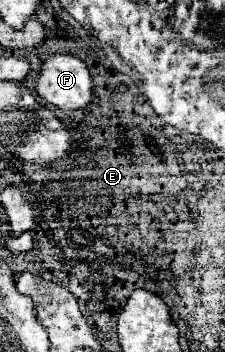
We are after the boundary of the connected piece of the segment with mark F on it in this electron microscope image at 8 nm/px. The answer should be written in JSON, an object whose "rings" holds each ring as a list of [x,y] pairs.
{"rings":[[[53,54],[39,66],[35,90],[55,108],[79,110],[91,102],[93,82],[83,60],[71,54]]]}

